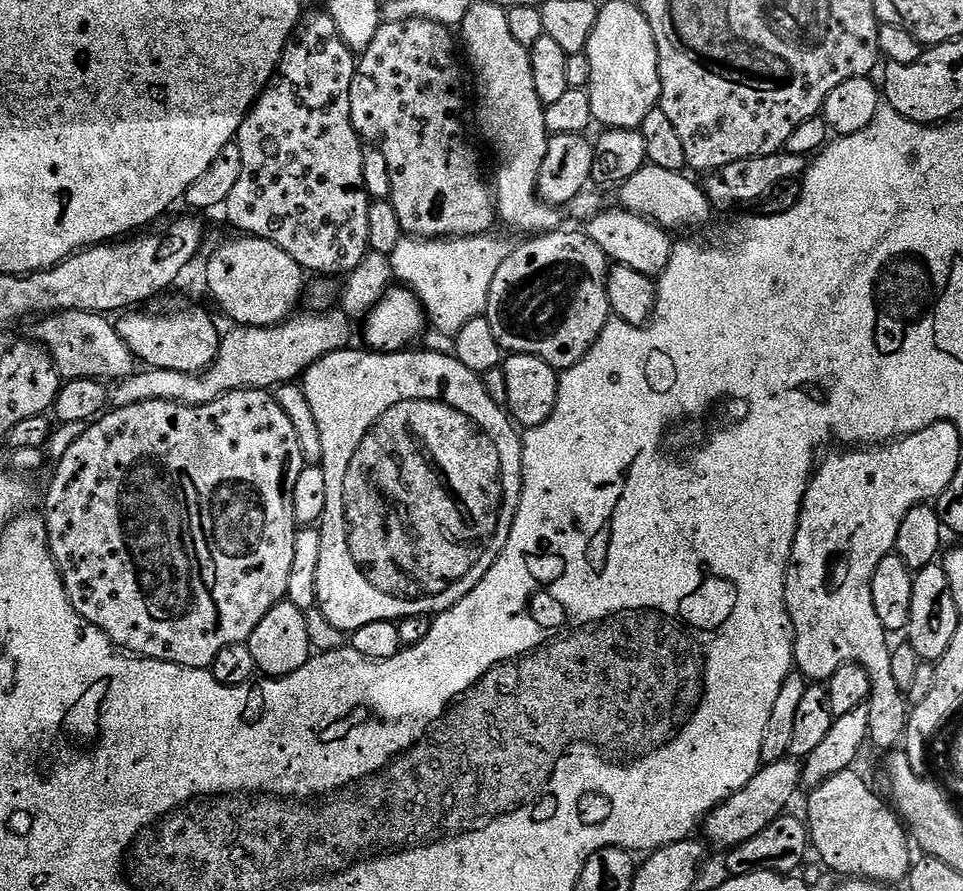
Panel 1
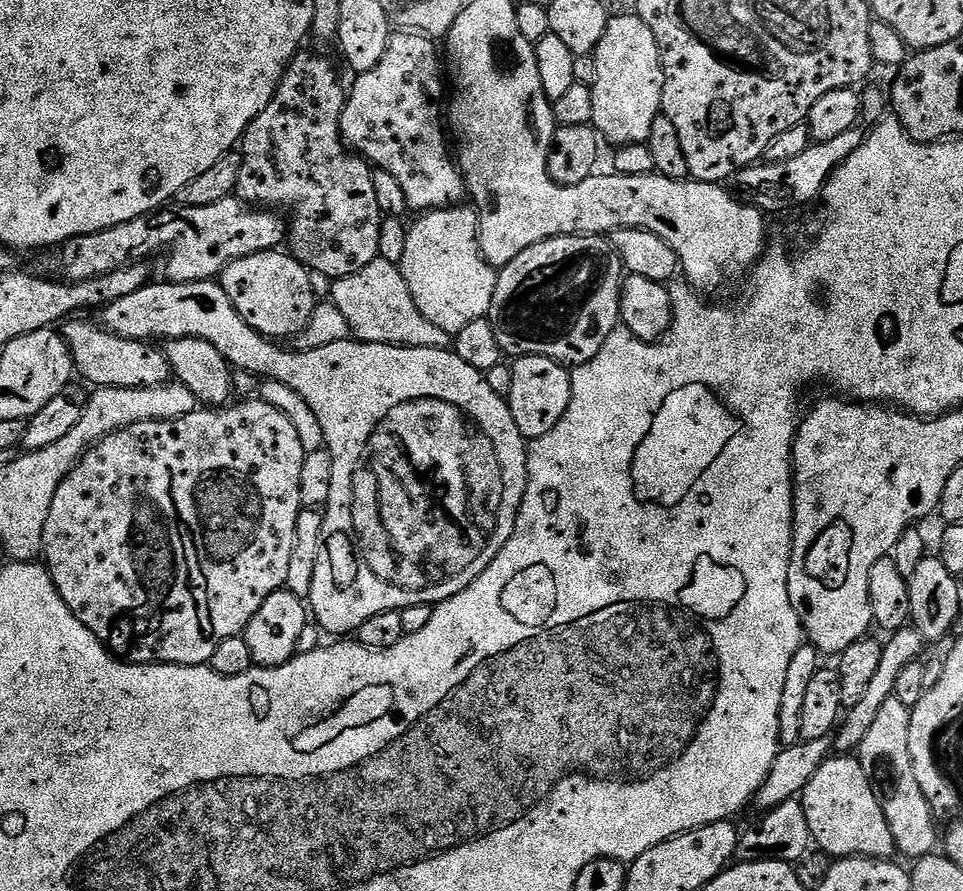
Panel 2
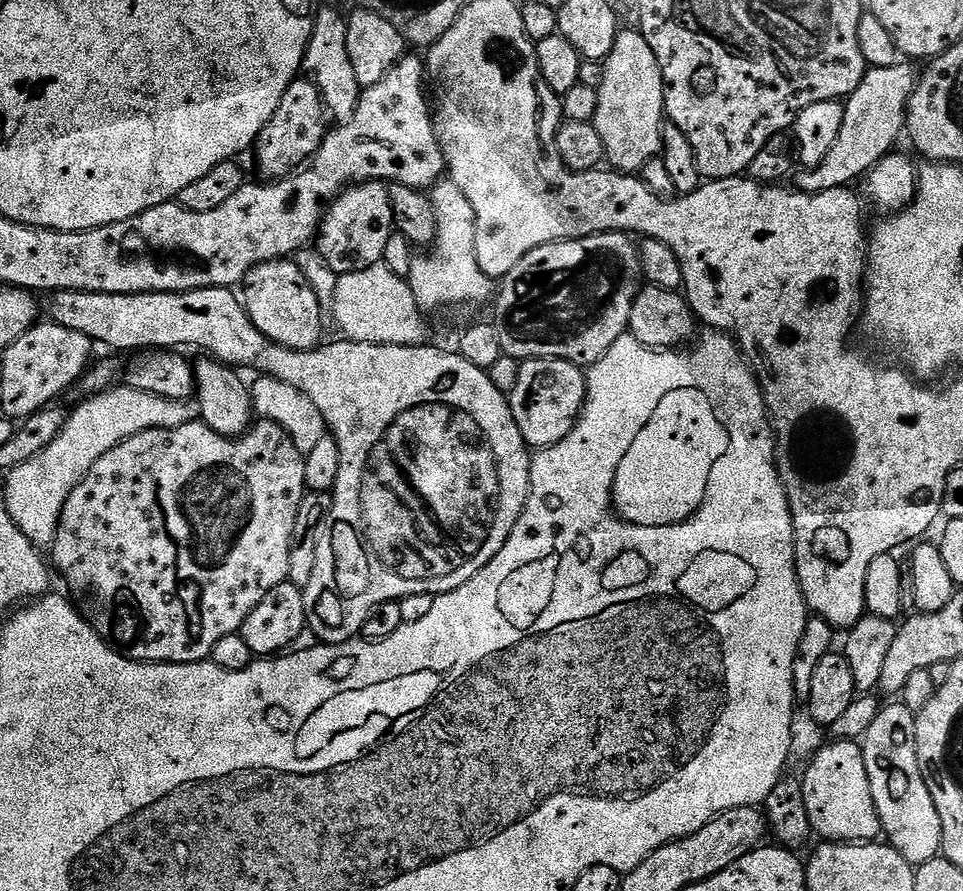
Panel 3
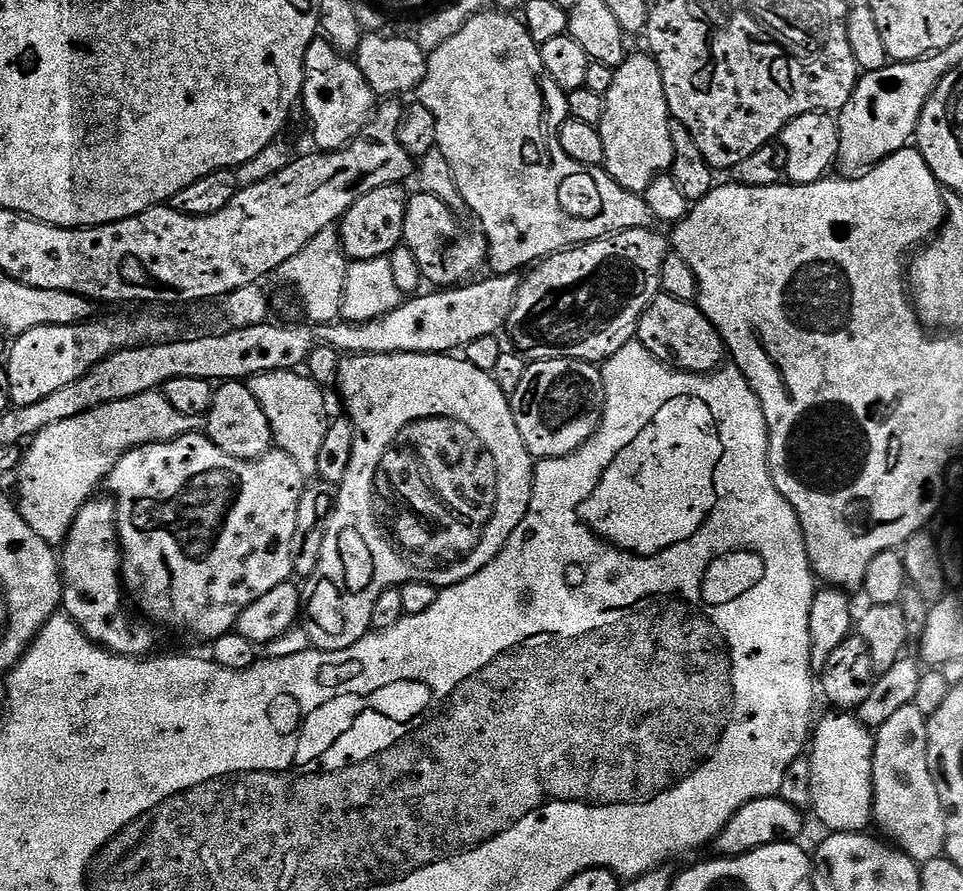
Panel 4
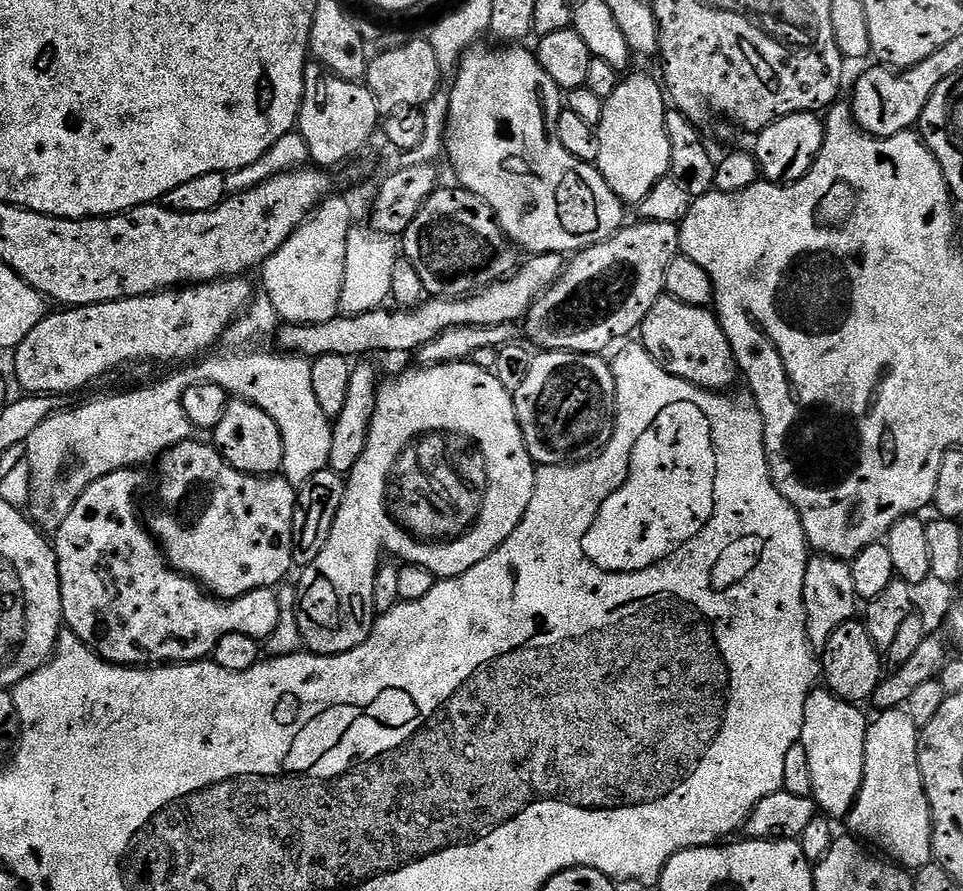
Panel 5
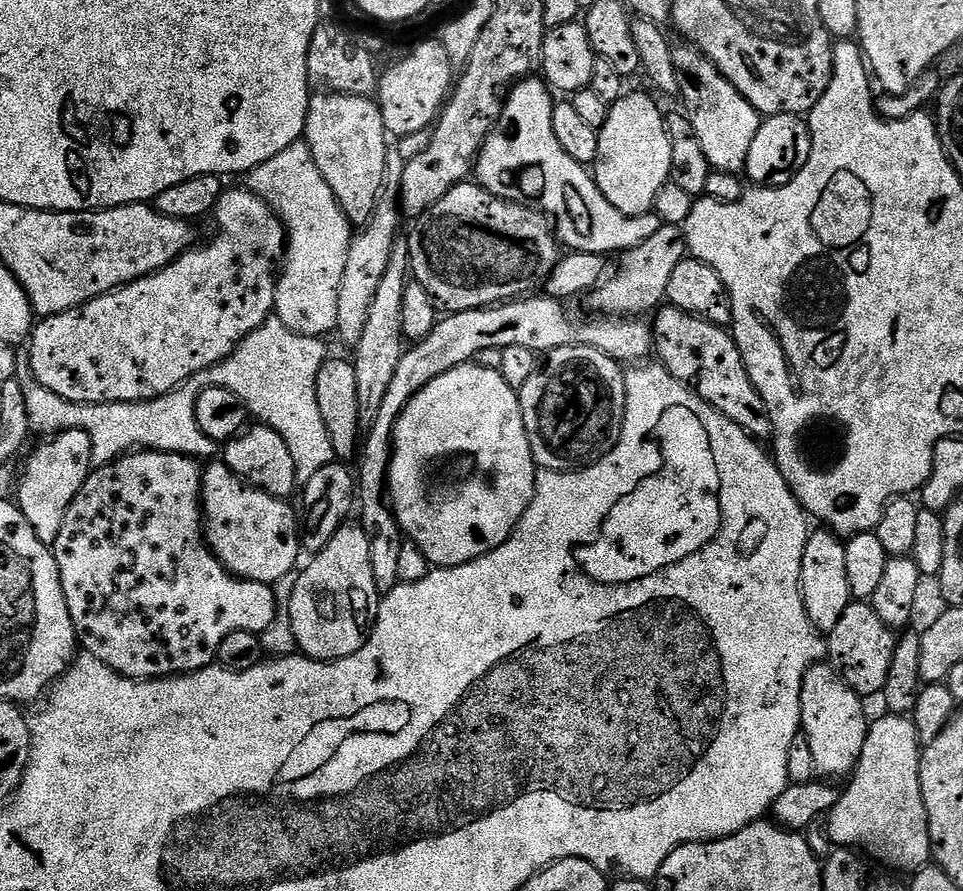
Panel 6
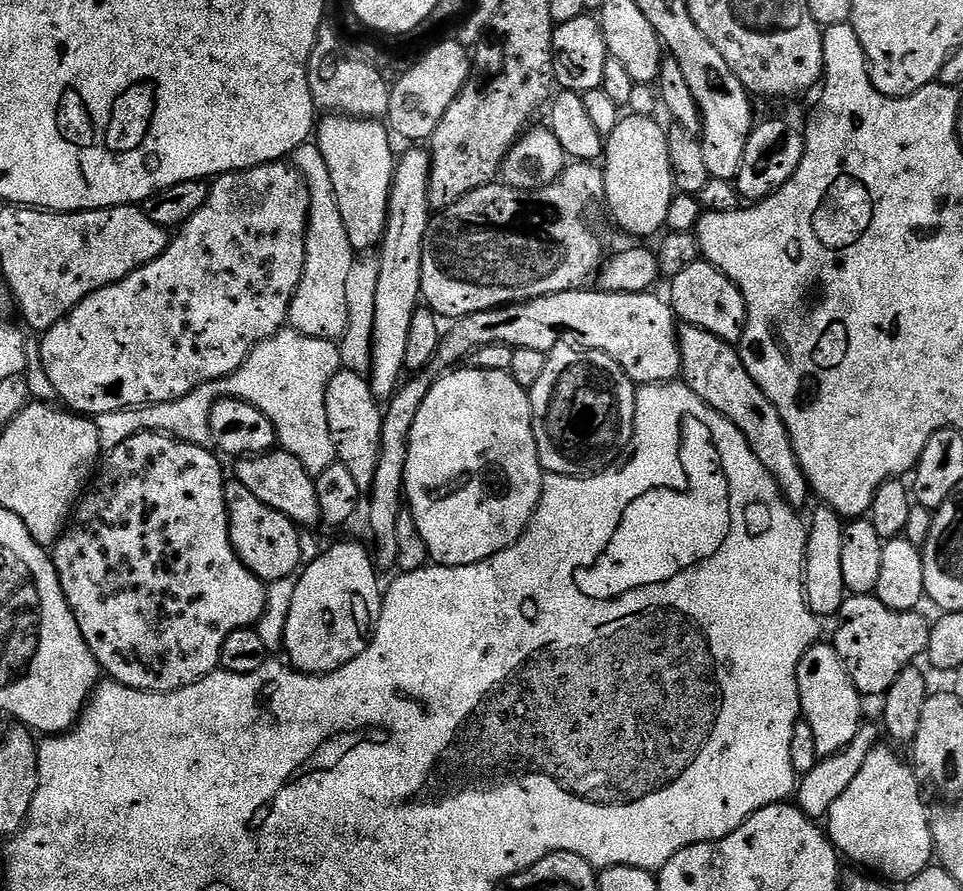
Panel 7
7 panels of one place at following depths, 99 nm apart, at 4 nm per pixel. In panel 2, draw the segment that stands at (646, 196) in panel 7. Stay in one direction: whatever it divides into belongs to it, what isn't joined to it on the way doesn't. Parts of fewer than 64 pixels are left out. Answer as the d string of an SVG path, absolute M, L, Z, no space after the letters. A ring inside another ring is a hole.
M635 14L629 16L613 15L606 26L606 34L602 34L602 42L598 42L595 50L598 62L598 82L594 82L594 118L591 127L612 146L625 144L647 144L650 128L654 118L661 115L662 90L664 89L664 68L660 65L660 47L654 38L654 30L642 22Z

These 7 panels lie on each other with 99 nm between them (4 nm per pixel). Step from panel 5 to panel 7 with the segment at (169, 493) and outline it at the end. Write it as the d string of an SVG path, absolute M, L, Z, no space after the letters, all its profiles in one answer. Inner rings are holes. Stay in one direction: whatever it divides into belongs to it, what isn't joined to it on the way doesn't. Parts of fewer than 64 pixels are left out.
M235 482L225 483L224 501L228 507L230 542L238 558L256 577L271 582L291 576L301 567L300 535L302 532L289 516L266 506L266 502L254 498L254 494L246 490L246 486Z

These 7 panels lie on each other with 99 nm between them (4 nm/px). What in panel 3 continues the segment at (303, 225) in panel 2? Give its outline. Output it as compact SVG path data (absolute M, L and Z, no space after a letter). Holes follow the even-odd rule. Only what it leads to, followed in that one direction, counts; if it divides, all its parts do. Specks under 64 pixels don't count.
M298 78L282 94L282 102L278 110L274 110L274 118L266 122L262 134L258 134L254 145L256 152L256 168L265 181L280 180L307 165L312 155L324 144L324 137L330 131L330 117L311 79ZM379 180L353 184L328 205L328 211L320 221L314 248L337 276L354 274L383 261L386 242L390 242L395 226L394 210L390 210L388 184Z

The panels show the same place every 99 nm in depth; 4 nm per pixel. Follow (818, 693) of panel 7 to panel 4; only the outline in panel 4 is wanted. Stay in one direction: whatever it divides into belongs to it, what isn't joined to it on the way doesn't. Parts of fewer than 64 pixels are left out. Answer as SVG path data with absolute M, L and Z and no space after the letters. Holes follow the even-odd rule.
M832 714L836 716L824 716L820 721L815 721L814 731L810 736L810 752L812 748L812 756L810 755L810 763L808 765L808 795L810 797L810 809L828 827L829 833L833 832L864 832L867 824L873 823L872 815L872 755L874 754L874 746L876 745L873 733L860 723L859 719L852 714Z

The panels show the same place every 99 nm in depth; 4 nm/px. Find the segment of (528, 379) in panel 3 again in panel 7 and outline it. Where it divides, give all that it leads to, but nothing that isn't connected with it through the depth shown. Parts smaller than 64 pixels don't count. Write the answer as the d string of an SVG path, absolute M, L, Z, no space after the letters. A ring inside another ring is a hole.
M561 342L547 354L546 370L528 392L540 467L554 476L601 472L620 457L632 436L637 385L614 358L593 348Z

